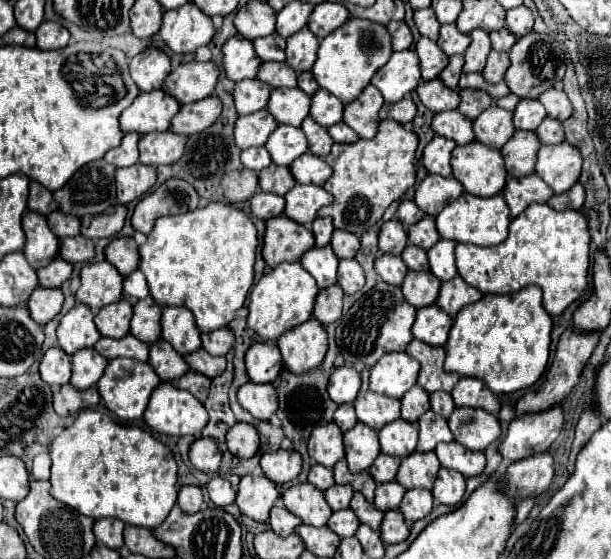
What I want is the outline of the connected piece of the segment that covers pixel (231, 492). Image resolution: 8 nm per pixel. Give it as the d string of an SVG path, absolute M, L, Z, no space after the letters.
M215 475L207 485L207 493L209 493L209 499L217 505L217 507L225 507L225 505L231 505L235 501L235 489L231 487L231 483L221 477L221 475Z

